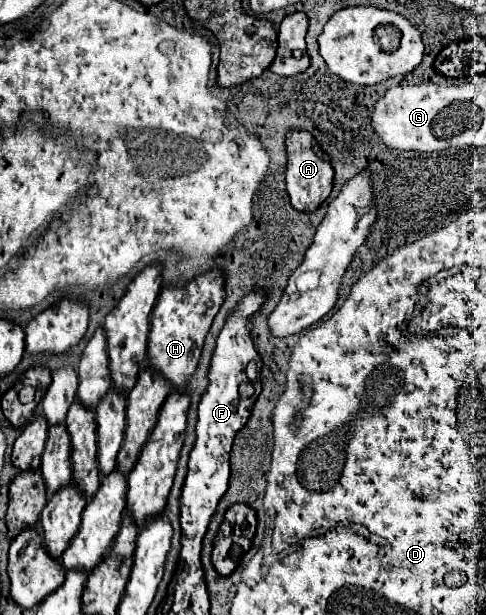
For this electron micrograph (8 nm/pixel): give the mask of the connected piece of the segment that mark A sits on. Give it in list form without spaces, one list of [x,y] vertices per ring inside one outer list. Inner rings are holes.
[[[289,130],[285,138],[287,146],[287,170],[285,170],[285,184],[291,204],[301,212],[315,210],[331,192],[333,188],[333,166],[327,158],[327,152],[315,142],[313,134],[307,130]]]

